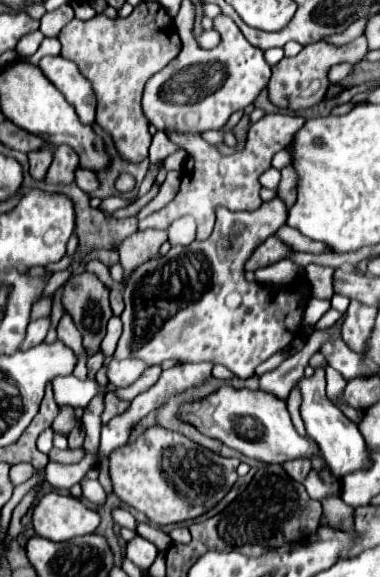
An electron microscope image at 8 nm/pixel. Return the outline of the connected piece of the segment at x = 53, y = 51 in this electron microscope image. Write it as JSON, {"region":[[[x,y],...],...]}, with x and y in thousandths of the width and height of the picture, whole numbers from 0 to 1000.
{"region":[[[118,64],[118,68],[108,71],[97,92],[82,95],[82,99],[55,99],[55,106],[82,109],[82,113],[97,113],[103,102],[118,99],[118,95],[161,95],[161,75],[155,75],[155,68],[145,68],[145,64]]]}

